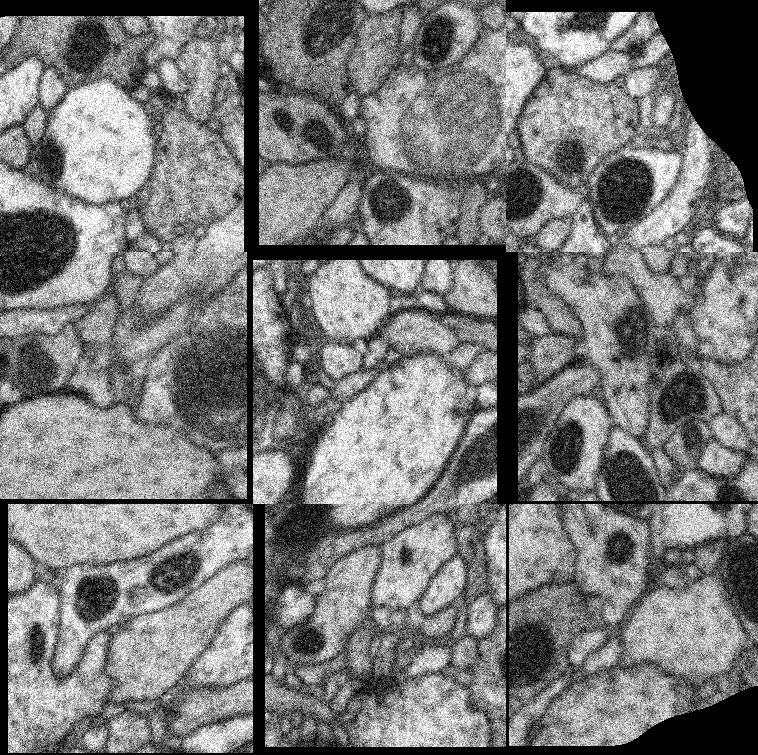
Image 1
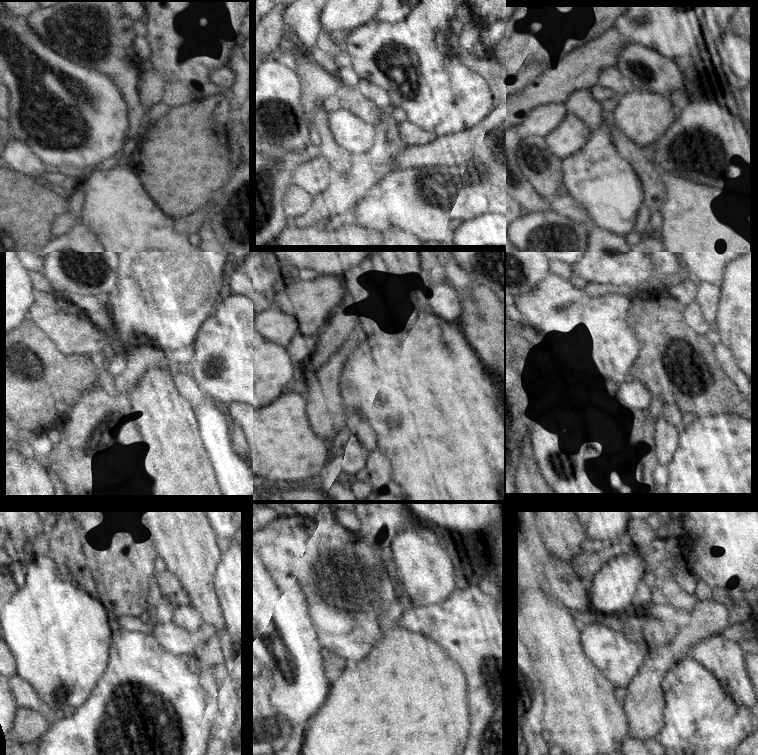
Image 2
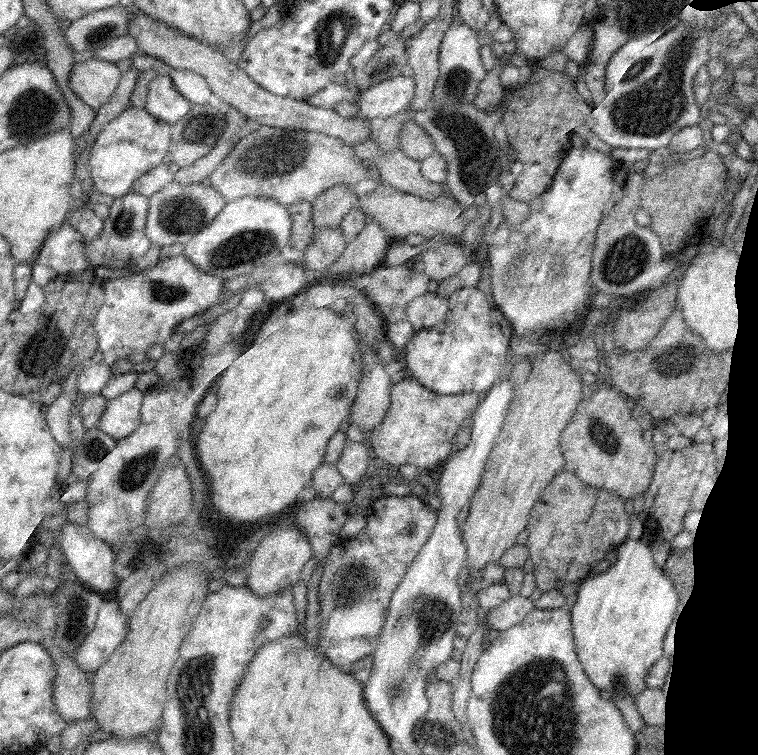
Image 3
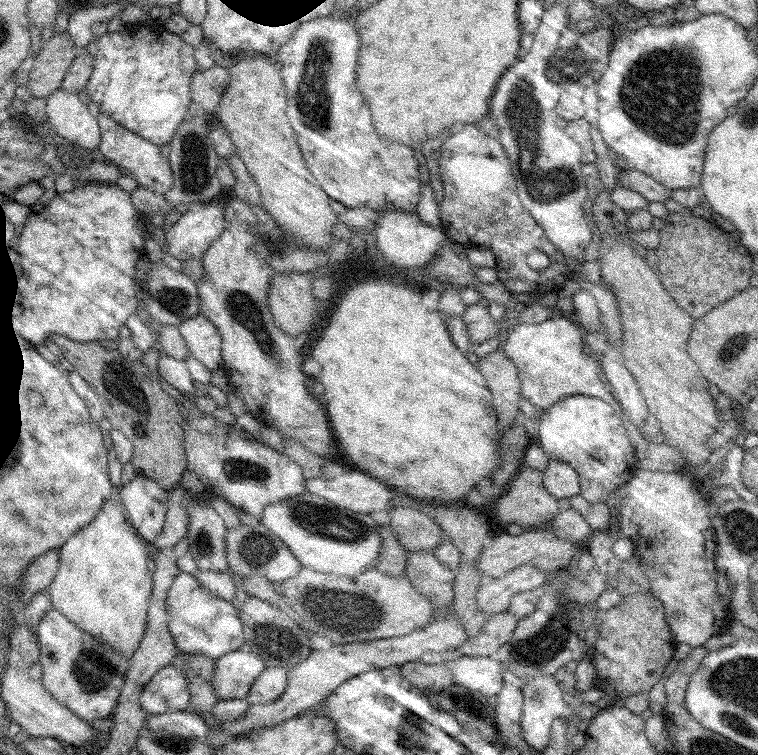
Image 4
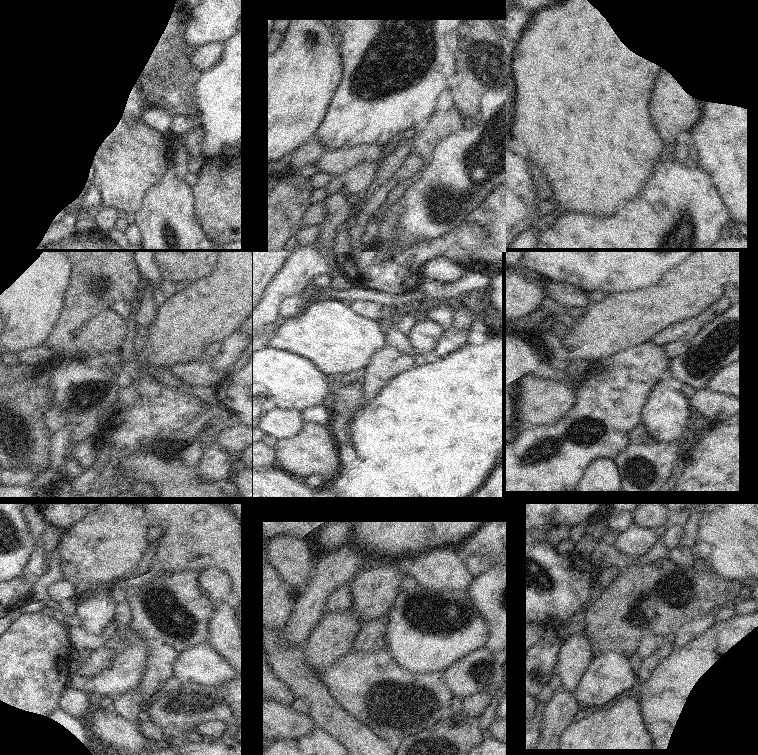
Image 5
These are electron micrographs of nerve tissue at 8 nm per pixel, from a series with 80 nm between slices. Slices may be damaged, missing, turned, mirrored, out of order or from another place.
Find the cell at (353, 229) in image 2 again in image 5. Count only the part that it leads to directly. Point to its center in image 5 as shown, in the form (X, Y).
(293, 554)

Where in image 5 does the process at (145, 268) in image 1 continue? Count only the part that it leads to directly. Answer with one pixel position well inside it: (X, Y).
(338, 162)

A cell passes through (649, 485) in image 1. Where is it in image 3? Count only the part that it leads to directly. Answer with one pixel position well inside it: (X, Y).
(178, 213)

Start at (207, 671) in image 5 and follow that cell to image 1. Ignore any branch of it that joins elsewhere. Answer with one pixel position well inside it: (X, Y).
(659, 252)

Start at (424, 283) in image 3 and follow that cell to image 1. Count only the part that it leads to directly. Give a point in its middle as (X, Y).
(475, 294)

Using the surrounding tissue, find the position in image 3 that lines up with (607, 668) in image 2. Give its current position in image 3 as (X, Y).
(103, 654)

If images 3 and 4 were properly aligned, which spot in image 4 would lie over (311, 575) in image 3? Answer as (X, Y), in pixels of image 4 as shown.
(434, 215)

